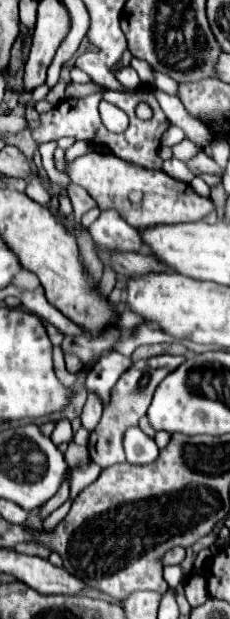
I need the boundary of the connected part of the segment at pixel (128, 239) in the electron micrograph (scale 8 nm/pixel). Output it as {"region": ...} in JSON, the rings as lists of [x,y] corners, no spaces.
{"region":[[[101,212],[101,216],[89,226],[89,234],[99,248],[111,248],[119,252],[139,252],[141,238],[133,226],[129,226],[117,212]]]}

